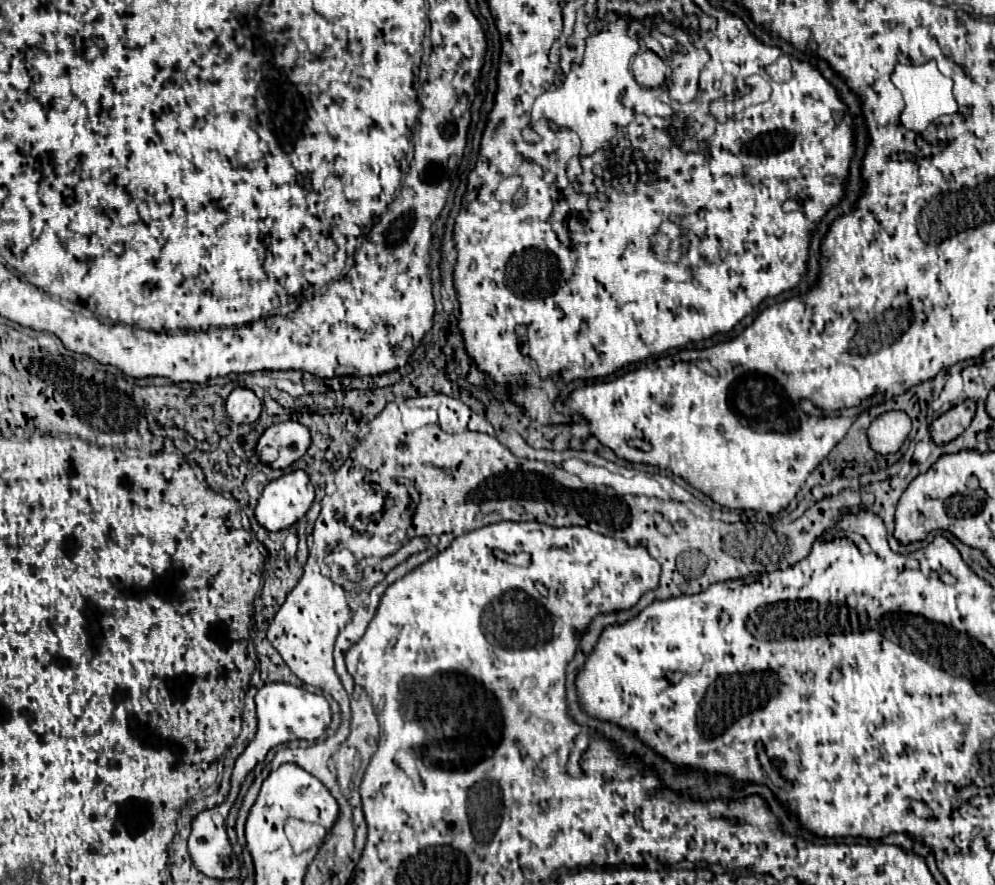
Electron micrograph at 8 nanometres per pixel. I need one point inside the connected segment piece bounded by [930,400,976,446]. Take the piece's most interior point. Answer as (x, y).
(952, 423)

